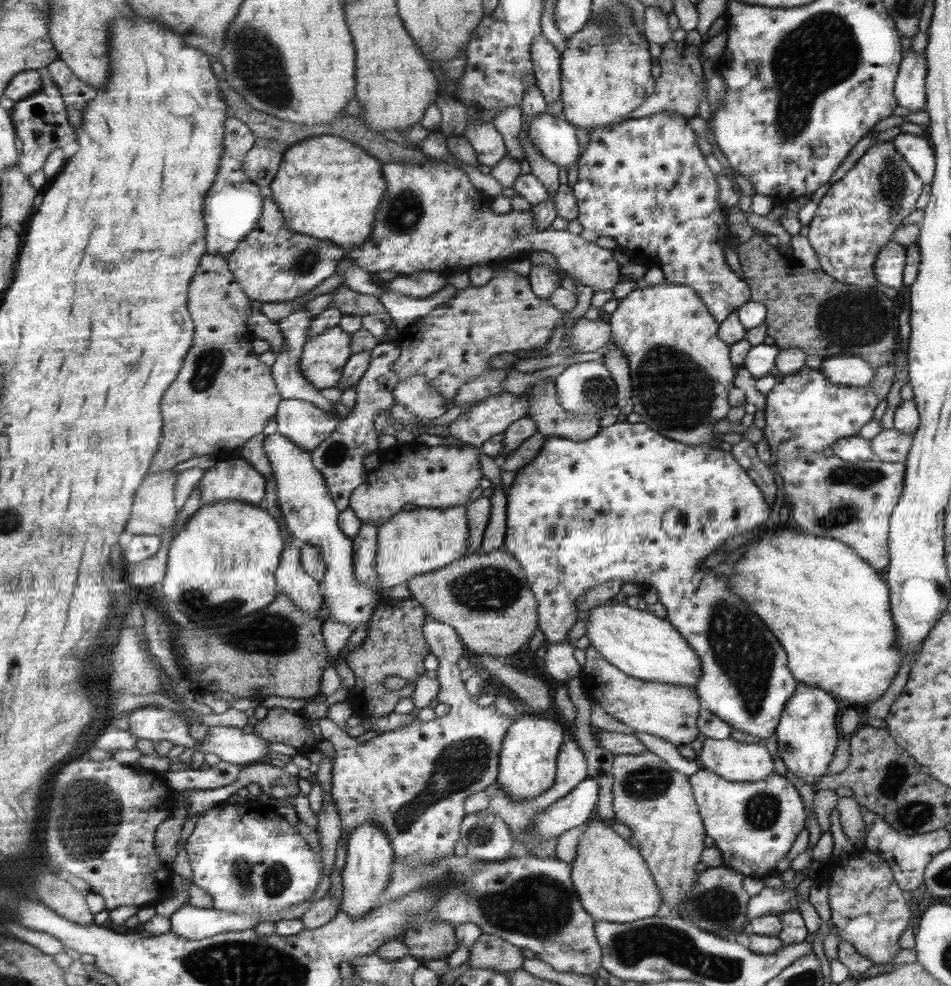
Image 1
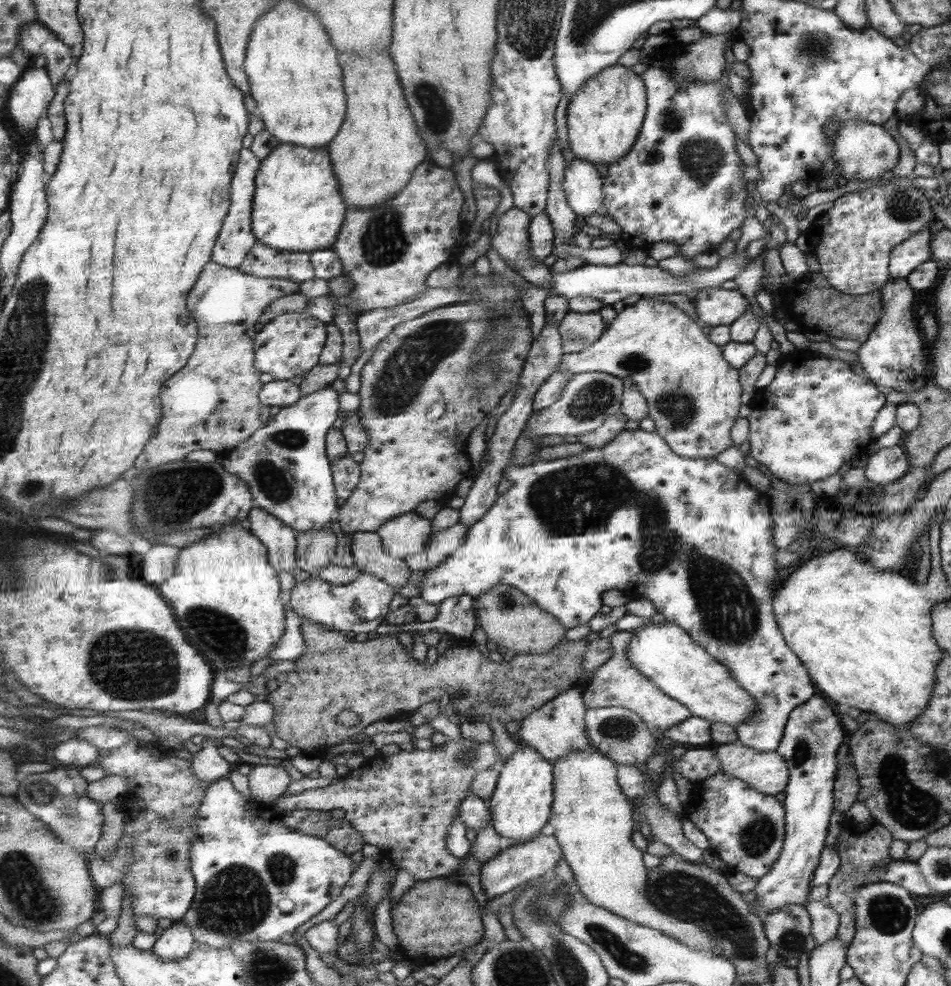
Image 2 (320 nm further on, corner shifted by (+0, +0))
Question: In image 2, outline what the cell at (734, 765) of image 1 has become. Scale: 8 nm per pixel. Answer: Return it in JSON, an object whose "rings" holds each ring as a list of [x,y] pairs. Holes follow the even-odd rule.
{"rings":[[[735,741],[719,745],[714,753],[724,773],[738,777],[760,793],[775,796],[786,790],[789,772],[778,752],[755,752]]]}

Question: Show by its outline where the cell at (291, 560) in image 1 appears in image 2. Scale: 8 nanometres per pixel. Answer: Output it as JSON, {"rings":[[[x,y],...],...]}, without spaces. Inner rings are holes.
{"rings":[[[252,506],[250,531],[267,548],[271,566],[276,571],[293,570],[295,564],[295,532],[271,513]]]}

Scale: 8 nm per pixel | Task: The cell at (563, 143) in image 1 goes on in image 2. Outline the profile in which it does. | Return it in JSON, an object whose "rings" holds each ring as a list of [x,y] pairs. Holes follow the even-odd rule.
{"rings":[[[586,160],[569,161],[564,169],[562,189],[569,208],[577,216],[602,213],[604,190],[595,167]]]}

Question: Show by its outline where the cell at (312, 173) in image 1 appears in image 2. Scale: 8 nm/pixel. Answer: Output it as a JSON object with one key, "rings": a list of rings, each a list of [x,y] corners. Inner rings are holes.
{"rings":[[[281,143],[262,158],[254,176],[254,198],[251,209],[251,230],[255,240],[281,252],[313,252],[331,249],[342,226],[346,208],[343,206],[338,181],[324,148],[303,148],[293,143]]]}

